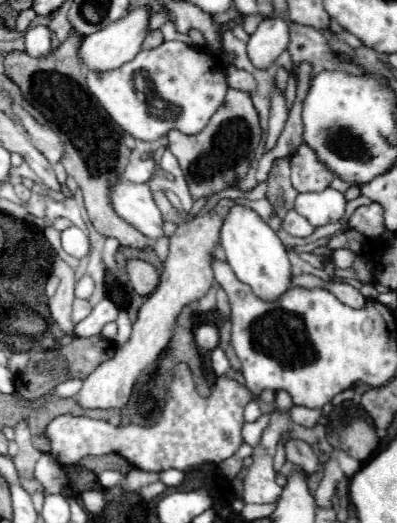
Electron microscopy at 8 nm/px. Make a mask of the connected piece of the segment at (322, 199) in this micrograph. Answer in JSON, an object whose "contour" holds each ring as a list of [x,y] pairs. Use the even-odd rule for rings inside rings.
{"contour":[[[328,187],[318,193],[300,193],[296,197],[294,207],[314,227],[322,227],[326,223],[334,223],[334,221],[342,219],[346,199],[340,191],[334,191]]]}

